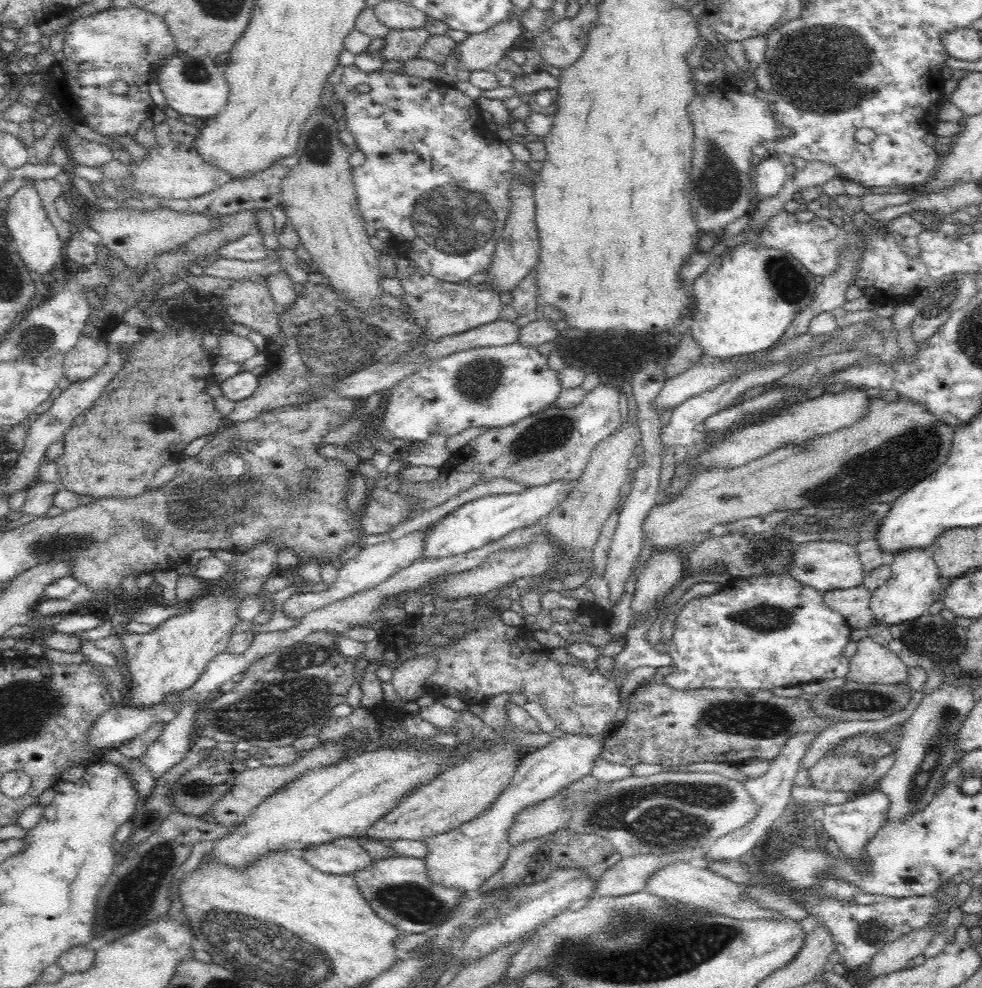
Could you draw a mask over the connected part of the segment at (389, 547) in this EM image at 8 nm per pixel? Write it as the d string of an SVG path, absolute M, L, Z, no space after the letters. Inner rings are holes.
M416 530L416 532L406 534L406 536L400 538L400 540L390 540L390 542L382 542L362 549L355 558L338 566L337 578L332 586L326 588L326 590L322 590L322 592L305 592L292 595L283 603L284 612L290 614L292 618L301 618L313 610L324 608L333 602L348 598L353 594L364 592L364 590L372 590L372 588L380 586L380 584L386 582L390 576L394 576L394 574L397 574L400 570L408 568L414 560L420 558L422 550L424 549L426 534L427 532L424 530Z

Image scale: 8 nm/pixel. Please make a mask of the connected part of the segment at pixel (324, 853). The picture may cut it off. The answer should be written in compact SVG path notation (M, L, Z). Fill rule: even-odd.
M334 838L330 842L308 844L298 853L308 864L320 872L346 874L366 868L373 858L364 850L355 838Z

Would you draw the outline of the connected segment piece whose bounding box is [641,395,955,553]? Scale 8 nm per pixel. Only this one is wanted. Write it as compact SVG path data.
M898 395L896 400L887 401L880 396L872 398L868 414L864 420L854 426L830 432L820 438L808 438L804 446L780 446L766 454L764 458L750 460L734 468L704 468L679 485L680 493L672 500L660 500L651 509L642 524L643 541L652 545L653 552L681 550L681 545L696 544L705 537L710 537L715 527L732 524L742 518L767 516L777 511L794 511L804 506L816 506L818 510L844 510L869 505L872 503L894 503L900 495L920 479L936 472L952 448L955 428L934 416L925 404L912 402Z

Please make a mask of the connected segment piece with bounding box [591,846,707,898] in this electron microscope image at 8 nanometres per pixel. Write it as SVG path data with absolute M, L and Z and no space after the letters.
M688 846L664 854L632 854L612 864L599 878L591 898L596 896L624 896L644 888L646 881L657 870L675 862L698 863L707 853L704 846Z

